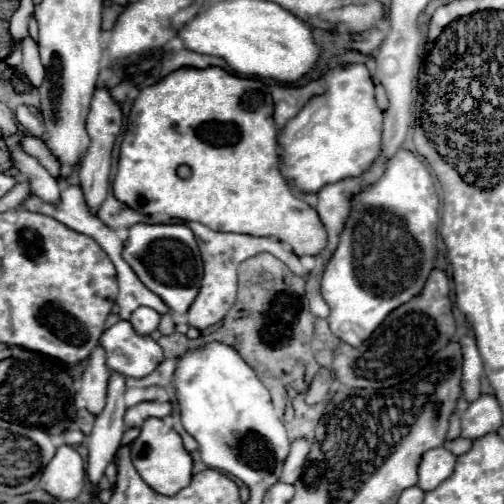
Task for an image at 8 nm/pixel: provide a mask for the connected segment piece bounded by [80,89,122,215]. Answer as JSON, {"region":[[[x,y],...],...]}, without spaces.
{"region":[[[96,89],[92,105],[90,105],[90,115],[88,115],[88,135],[90,135],[90,149],[88,155],[84,155],[82,159],[82,167],[80,167],[80,185],[82,185],[82,193],[86,199],[86,205],[90,209],[92,215],[98,213],[100,205],[104,203],[106,195],[108,195],[108,175],[110,175],[110,151],[112,145],[120,133],[122,127],[122,111],[120,105],[110,101],[108,89]]]}

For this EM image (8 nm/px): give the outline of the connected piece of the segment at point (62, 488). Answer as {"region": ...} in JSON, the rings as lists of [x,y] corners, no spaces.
{"region":[[[58,447],[56,457],[46,465],[44,477],[40,477],[38,487],[60,501],[72,501],[82,495],[84,461],[74,447]]]}

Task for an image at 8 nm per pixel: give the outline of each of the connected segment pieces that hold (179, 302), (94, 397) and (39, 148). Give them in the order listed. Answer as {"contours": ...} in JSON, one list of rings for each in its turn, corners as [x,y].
{"contours":[[[[136,223],[128,227],[122,259],[132,267],[138,279],[154,291],[176,315],[184,315],[198,295],[202,281],[202,259],[192,229],[184,223],[150,225]]],[[[96,347],[90,355],[88,367],[80,381],[80,397],[86,401],[86,409],[96,417],[102,413],[106,405],[106,385],[108,385],[108,373],[106,367],[106,355],[104,349]]],[[[20,133],[20,137],[22,137],[22,149],[24,149],[26,153],[34,155],[34,157],[50,171],[50,175],[58,177],[58,161],[48,153],[48,149],[44,149],[44,143],[42,143],[40,139],[28,137],[28,135],[24,135],[24,133]]]]}

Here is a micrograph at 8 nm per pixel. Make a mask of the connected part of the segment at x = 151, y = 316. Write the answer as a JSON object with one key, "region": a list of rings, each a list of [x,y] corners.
{"region":[[[148,307],[136,309],[130,317],[130,323],[138,335],[150,335],[158,327],[158,321],[160,321],[160,315]]]}

